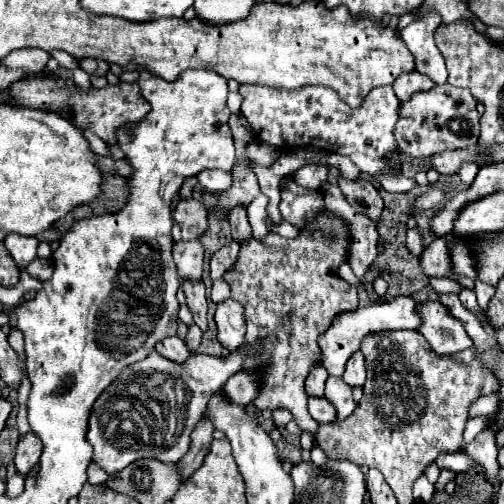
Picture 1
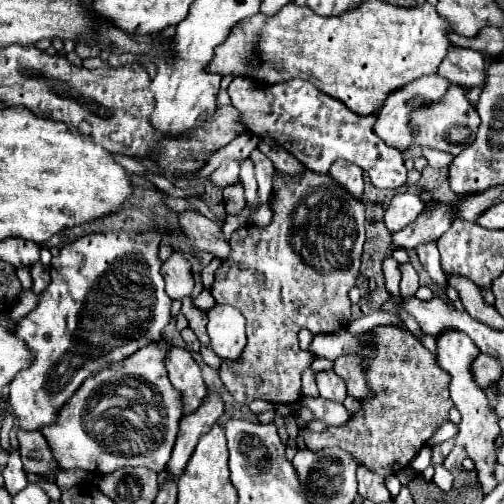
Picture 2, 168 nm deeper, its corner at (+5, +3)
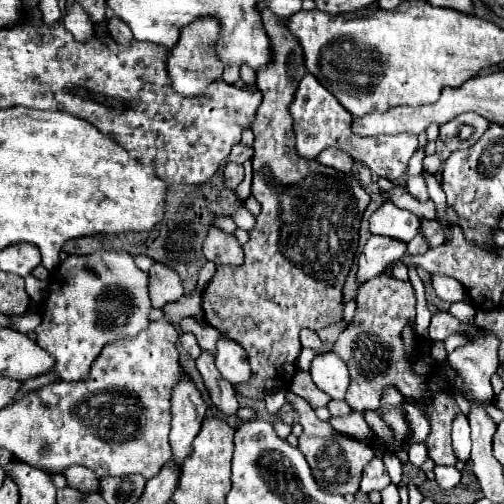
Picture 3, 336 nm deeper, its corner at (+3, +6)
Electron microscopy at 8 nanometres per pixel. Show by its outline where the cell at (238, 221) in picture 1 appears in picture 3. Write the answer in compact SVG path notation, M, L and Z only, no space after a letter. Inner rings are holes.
M229 161L225 165L225 169L223 169L223 175L225 175L225 183L231 189L235 189L241 183L241 179L243 179L243 165L233 165L233 161Z

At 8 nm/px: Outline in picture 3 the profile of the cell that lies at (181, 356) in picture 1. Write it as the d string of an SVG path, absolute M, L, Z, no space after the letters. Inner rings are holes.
M187 375L177 383L173 391L173 427L169 433L169 445L173 453L173 463L181 469L181 463L193 451L191 443L201 429L201 421L205 419L205 401L197 387L189 381Z

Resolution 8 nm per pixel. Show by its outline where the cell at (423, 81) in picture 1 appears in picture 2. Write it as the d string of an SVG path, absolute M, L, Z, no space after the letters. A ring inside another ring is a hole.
M437 74L421 76L419 80L397 88L387 96L385 106L379 112L379 118L375 122L375 134L389 146L397 150L407 150L409 146L413 146L413 138L407 128L411 110L421 104L437 102L441 96L445 96L447 88L449 82Z

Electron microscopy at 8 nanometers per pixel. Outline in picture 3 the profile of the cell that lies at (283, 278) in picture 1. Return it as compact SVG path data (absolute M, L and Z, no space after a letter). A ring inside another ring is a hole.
M267 5L261 9L261 17L275 55L269 67L257 71L257 89L261 91L263 101L251 125L255 133L251 193L261 203L261 213L257 215L255 225L249 231L249 243L243 247L245 263L241 267L217 265L217 273L201 295L201 307L207 325L243 345L249 355L253 377L245 385L235 385L235 391L245 397L257 399L263 399L265 393L271 389L287 389L291 385L293 373L297 369L295 361L301 353L299 331L303 327L319 331L331 323L341 321L341 289L355 257L361 215L369 205L369 195L361 187L359 179L355 179L351 173L341 173L317 161L297 157L297 149L293 145L293 117L289 113L289 105L295 97L301 77L307 73L303 49L297 37L287 29L285 17L277 17ZM265 369L271 369L271 373L263 375Z

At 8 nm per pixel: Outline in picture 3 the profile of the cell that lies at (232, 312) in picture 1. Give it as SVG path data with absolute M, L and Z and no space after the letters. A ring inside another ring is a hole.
M225 335L217 343L215 365L221 373L221 377L231 385L241 385L241 383L249 381L249 375L253 373L249 367L245 349L241 345L237 345L235 341L227 339Z

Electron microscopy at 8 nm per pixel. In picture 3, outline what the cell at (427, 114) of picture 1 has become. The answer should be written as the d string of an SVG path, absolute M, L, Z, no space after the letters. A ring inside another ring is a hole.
M463 113L451 119L449 123L441 125L439 137L451 151L467 149L481 139L487 127L489 121L485 121L485 117L479 117L477 113Z

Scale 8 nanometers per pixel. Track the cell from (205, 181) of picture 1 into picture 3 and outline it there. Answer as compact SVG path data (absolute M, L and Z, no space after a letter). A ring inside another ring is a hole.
M237 143L229 155L229 161L235 161L235 163L245 163L247 159L251 159L253 155L253 147L245 145L245 143Z

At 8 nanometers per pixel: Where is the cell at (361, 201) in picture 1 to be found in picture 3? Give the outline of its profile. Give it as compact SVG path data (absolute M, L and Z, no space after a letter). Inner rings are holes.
M333 147L323 149L315 159L321 161L321 165L329 165L329 167L339 169L339 171L343 171L343 173L351 173L351 167L353 167L353 163L355 163L345 151L333 149Z

